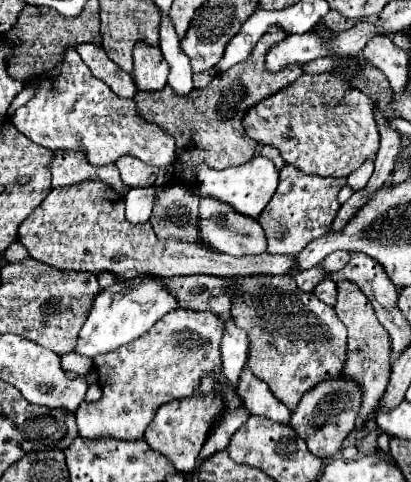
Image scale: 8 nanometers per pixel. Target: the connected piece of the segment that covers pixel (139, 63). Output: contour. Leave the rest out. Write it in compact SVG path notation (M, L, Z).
M140 42L134 48L132 76L134 76L134 84L138 90L144 90L144 92L162 90L168 78L168 64L164 62L160 48Z

